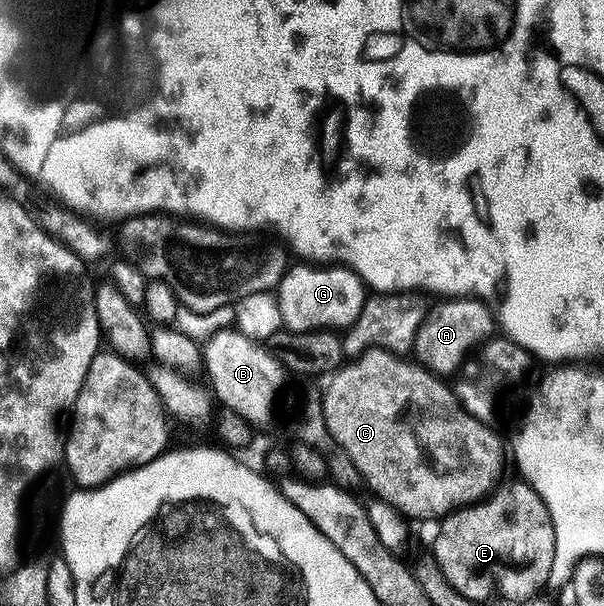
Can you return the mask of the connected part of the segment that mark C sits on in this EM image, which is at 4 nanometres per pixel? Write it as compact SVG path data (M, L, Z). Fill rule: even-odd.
M372 347L369 351L364 351L362 355L350 358L348 362L338 367L328 376L327 382L329 384L323 387L322 411L325 414L326 428L330 431L334 444L351 459L364 484L367 483L374 491L373 495L378 500L389 503L401 515L410 520L413 518L440 521L446 515L450 515L452 511L457 510L458 507L466 507L470 503L484 498L496 486L497 477L501 473L501 466L504 465L505 459L507 463L506 444L504 442L501 444L500 437L489 428L490 424L486 420L477 418L472 410L464 411L461 408L464 407L462 400L454 394L454 388L450 384L445 384L448 382L444 378L434 375L428 367L421 366L412 358L402 357L396 351L385 351L381 347Z

